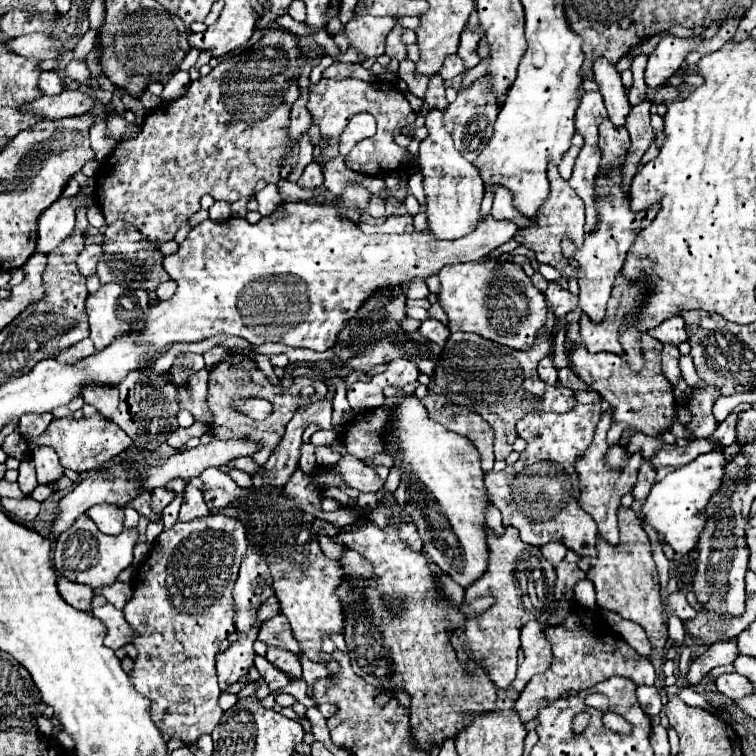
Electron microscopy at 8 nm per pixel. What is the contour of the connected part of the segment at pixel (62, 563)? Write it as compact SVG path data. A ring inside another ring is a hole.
M81 514L77 522L59 536L53 564L55 570L77 584L87 584L91 588L103 588L117 582L117 576L121 570L125 570L133 562L133 548L137 544L137 530L125 530L119 536L105 536L97 530L93 520L87 518L87 514Z

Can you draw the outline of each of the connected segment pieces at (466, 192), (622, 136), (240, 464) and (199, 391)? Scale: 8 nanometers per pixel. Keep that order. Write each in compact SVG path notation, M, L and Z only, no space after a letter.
M429 110L427 116L429 136L419 146L419 168L423 174L425 214L427 228L437 240L457 240L471 234L479 222L479 208L483 200L483 180L477 168L455 150L451 134L443 126L443 112Z
M609 118L603 120L603 124L599 126L599 148L601 148L599 174L603 174L603 170L613 170L613 168L621 166L621 162L629 150L627 130L613 128Z
M241 457L231 461L227 465L223 465L220 467L220 469L227 474L229 470L232 468L245 471L246 473L249 473L249 474L257 474L257 472L261 472L261 470L263 470L261 466L257 466L257 464L253 462L252 457Z
M199 370L191 376L189 386L187 388L177 388L179 390L179 404L183 410L189 410L193 414L195 420L203 422L207 426L207 434L211 434L211 426L213 426L213 414L209 412L207 404L205 404L205 396L207 396L207 370Z

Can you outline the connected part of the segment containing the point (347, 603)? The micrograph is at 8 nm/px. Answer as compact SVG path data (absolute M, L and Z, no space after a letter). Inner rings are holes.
M367 524L355 532L341 532L333 540L369 558L375 568L373 578L355 578L355 580L345 578L341 588L337 590L339 600L343 604L343 614L345 614L345 642L349 646L353 672L361 676L365 682L369 682L371 686L381 688L383 692L397 694L401 690L409 694L413 742L417 742L419 750L425 750L429 754L433 744L441 748L447 738L455 738L461 732L461 726L467 726L475 714L491 712L495 708L497 688L491 686L491 682L483 676L479 668L475 670L475 674L469 674L457 660L457 652L449 642L449 632L463 628L465 618L457 610L457 606L445 602L437 594L437 580L429 570L425 554L413 552L405 542L401 542L395 526L387 526L379 530L377 526ZM389 596L405 598L399 618L389 616L389 610L385 606L385 598Z

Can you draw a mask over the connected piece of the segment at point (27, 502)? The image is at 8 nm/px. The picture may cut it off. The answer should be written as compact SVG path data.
M1 498L1 506L3 510L17 522L29 522L39 514L39 502L35 502L33 498Z

